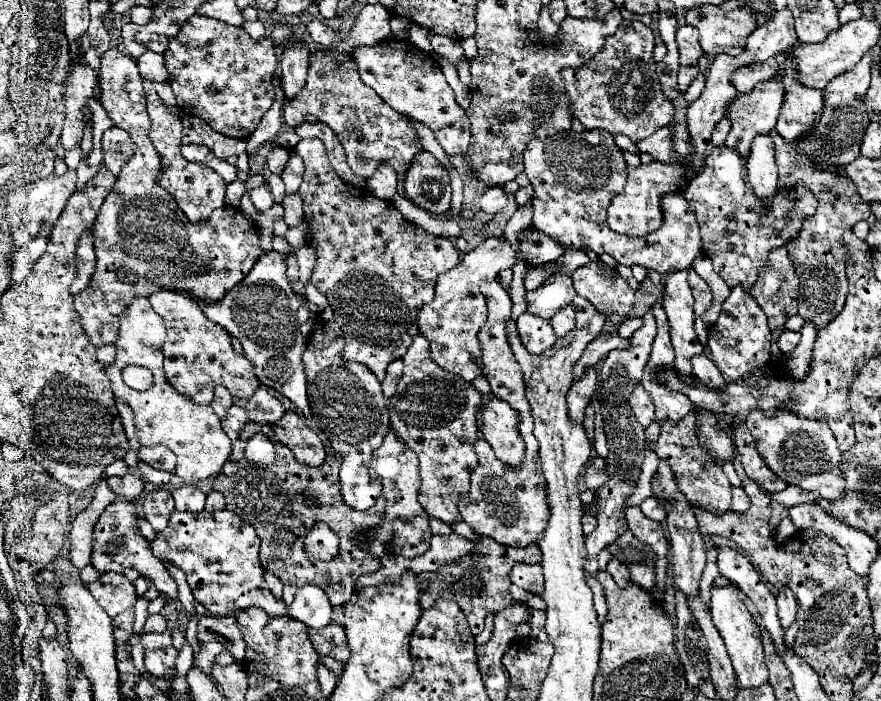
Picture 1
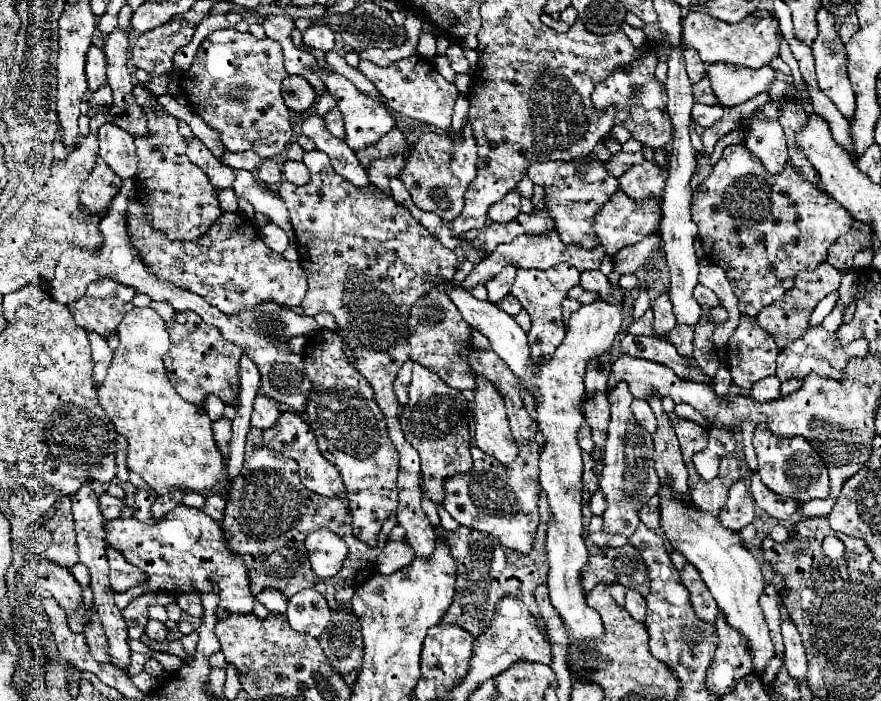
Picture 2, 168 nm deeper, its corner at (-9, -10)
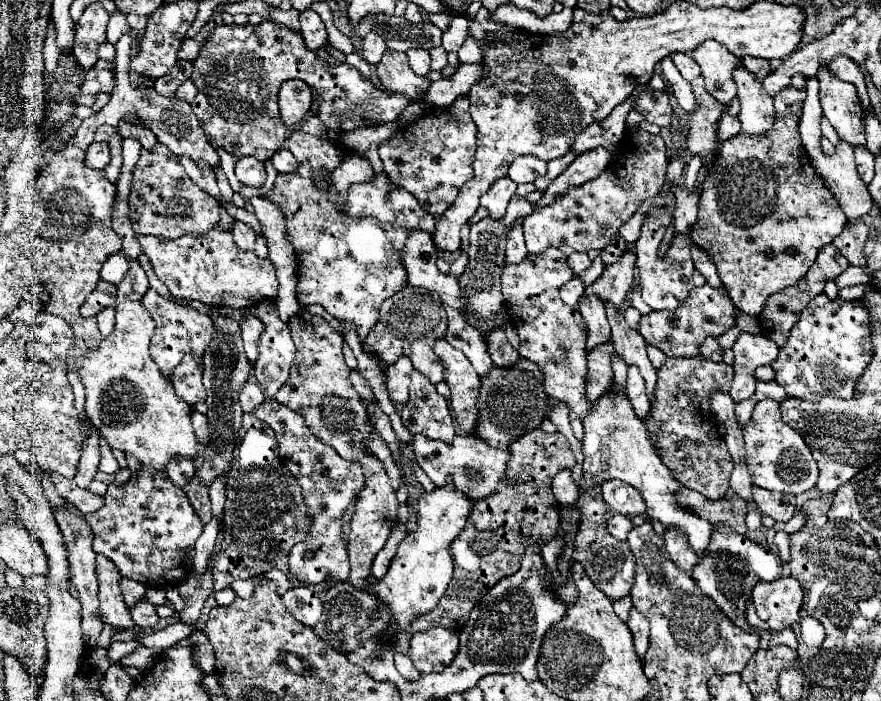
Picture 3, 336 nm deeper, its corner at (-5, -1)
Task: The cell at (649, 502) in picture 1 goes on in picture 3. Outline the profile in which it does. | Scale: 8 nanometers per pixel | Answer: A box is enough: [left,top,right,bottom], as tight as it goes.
[602,480,646,516]

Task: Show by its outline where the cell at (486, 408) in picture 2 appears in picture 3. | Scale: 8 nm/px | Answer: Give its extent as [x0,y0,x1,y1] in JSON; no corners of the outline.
[434,340,480,436]

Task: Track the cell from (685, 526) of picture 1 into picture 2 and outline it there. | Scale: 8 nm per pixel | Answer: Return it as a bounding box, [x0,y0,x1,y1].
[648,397,690,497]

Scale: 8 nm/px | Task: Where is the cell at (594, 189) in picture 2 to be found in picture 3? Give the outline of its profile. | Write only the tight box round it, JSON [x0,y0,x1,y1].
[508,156,548,184]

